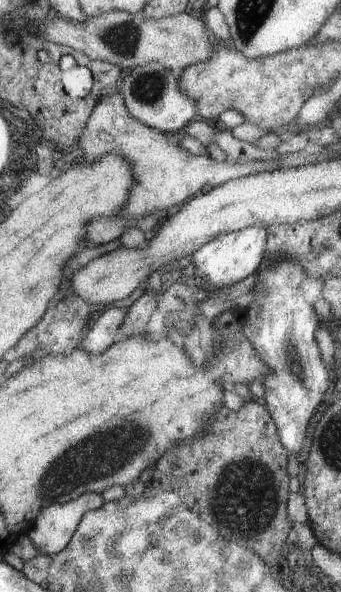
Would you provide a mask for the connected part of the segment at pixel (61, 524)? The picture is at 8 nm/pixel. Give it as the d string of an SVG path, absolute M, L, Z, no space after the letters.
M85 492L64 504L51 504L40 511L25 534L41 554L52 556L67 545L86 511L103 502L101 494Z

